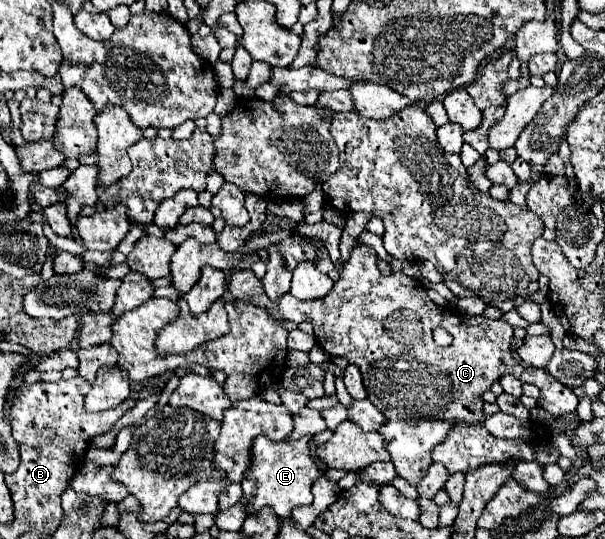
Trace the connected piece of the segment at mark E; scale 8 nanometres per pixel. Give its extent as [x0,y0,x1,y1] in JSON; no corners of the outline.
[242,436,320,518]

